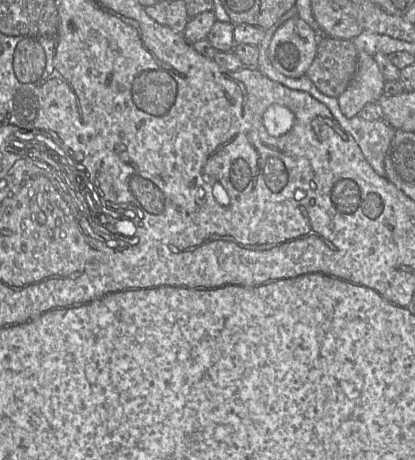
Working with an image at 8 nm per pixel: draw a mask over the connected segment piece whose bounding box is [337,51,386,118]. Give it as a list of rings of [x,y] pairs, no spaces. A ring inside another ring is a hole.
[[[359,51],[356,73],[347,89],[337,98],[341,112],[352,118],[366,104],[377,103],[384,94],[385,82],[374,56]]]

